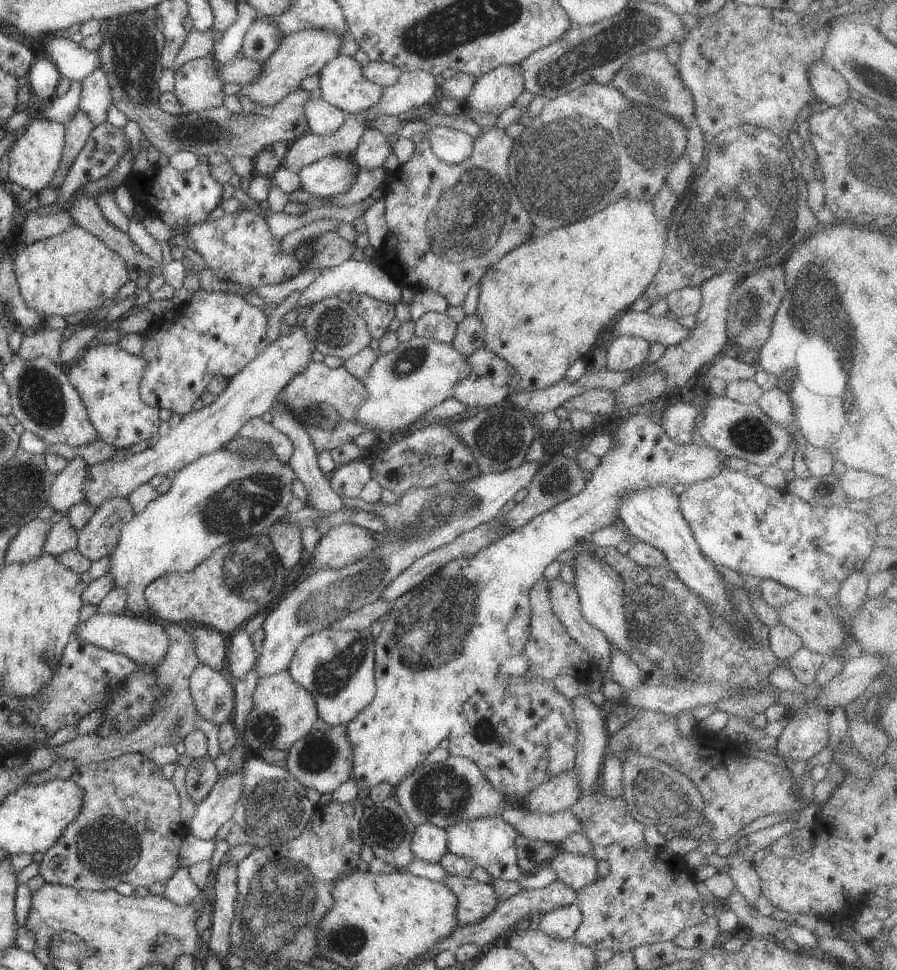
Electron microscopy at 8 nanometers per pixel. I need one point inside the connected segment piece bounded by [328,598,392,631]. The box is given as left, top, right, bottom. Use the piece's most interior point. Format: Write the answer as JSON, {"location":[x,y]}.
{"location":[361,619]}

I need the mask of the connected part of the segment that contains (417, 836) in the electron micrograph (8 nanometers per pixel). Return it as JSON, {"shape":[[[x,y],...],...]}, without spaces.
{"shape":[[[431,822],[415,825],[411,847],[415,858],[438,863],[448,851],[448,833]]]}

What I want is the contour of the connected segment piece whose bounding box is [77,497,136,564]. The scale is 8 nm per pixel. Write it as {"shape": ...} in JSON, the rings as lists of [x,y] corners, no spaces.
{"shape":[[[114,497],[104,501],[81,528],[77,549],[96,564],[100,558],[113,553],[119,541],[120,528],[134,512],[128,497]]]}

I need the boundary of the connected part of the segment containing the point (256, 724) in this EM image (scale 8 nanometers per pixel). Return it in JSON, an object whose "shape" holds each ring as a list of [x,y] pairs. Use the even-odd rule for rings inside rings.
{"shape":[[[283,671],[263,676],[259,678],[253,694],[253,707],[244,721],[243,738],[249,744],[252,751],[258,754],[259,750],[265,748],[278,748],[278,750],[288,750],[300,737],[311,731],[312,725],[316,722],[317,706],[312,694],[301,684],[298,684],[288,672]]]}

